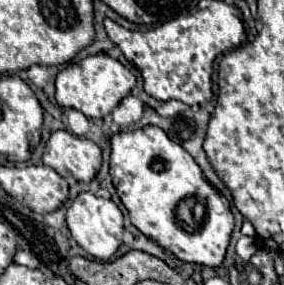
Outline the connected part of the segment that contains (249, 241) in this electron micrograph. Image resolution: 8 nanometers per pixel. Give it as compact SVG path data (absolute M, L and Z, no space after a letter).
M240 237L238 239L238 243L236 243L236 253L244 259L244 261L248 261L256 251L260 249L260 245L258 245L258 241L254 239L254 237Z

